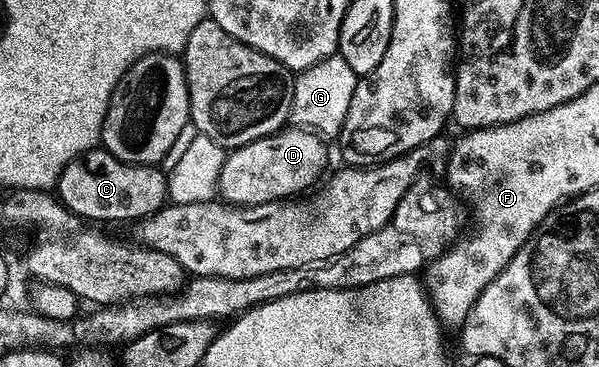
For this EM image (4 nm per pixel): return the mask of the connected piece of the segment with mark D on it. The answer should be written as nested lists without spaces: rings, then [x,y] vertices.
[[[282,128],[251,144],[238,146],[223,164],[220,197],[235,206],[258,206],[264,202],[289,200],[294,196],[304,195],[310,188],[318,185],[317,177],[325,170],[325,161],[329,158],[325,145],[326,139],[314,131]]]

